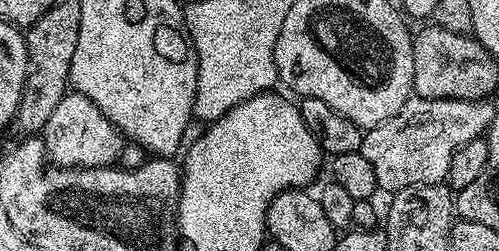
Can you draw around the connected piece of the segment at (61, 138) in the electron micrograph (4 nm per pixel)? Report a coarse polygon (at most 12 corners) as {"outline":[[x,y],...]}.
{"outline":[[67,93],[43,130],[54,167],[116,164],[126,140]]}

